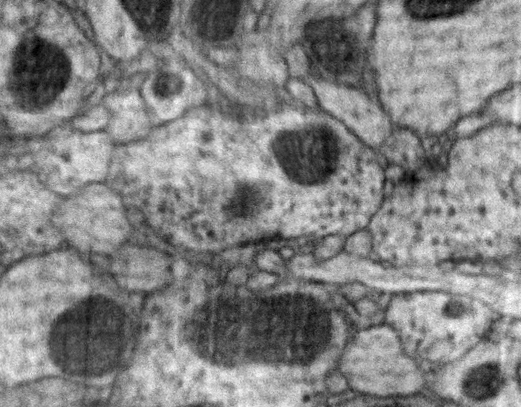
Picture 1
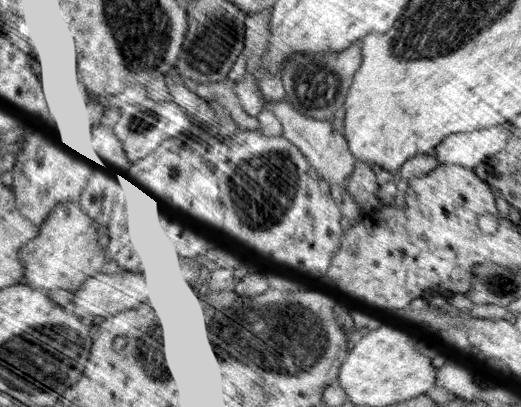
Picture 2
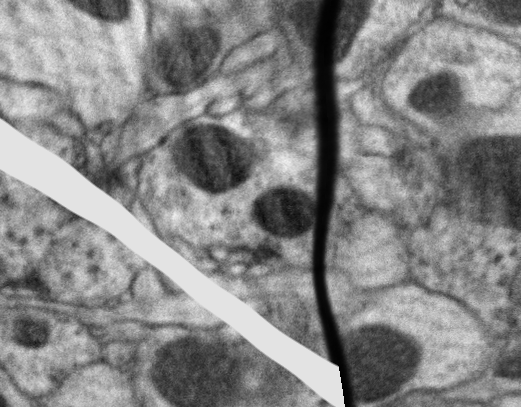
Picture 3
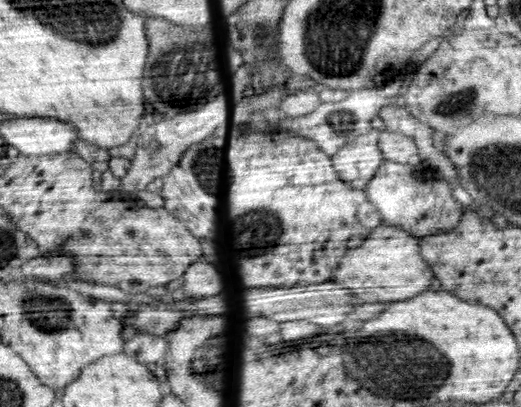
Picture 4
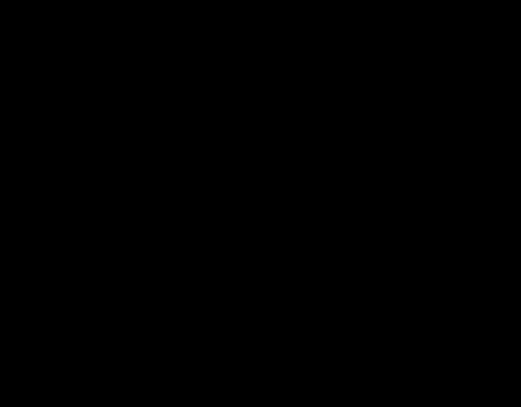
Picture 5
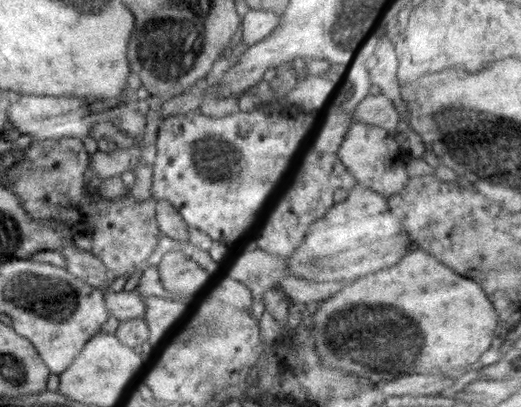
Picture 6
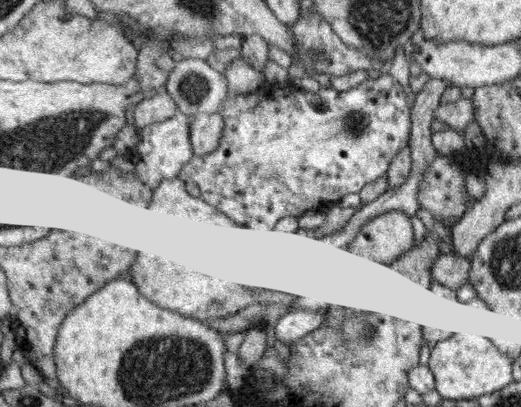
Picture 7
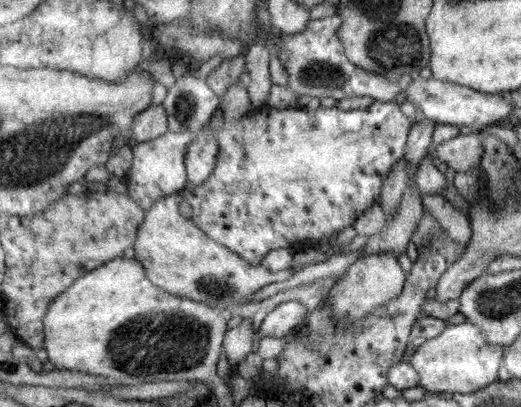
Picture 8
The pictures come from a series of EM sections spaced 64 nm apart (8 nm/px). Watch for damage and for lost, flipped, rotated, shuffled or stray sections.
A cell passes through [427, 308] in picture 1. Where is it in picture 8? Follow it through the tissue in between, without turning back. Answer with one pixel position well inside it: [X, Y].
[498, 304]

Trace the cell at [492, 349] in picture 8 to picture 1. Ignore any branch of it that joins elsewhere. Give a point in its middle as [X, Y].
[375, 362]

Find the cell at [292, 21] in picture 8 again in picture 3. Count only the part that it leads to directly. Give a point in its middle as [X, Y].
[263, 46]

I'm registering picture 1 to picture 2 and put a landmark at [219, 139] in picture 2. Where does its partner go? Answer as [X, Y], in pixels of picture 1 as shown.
[250, 110]

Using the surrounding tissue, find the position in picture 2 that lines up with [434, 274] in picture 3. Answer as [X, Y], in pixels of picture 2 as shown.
[1, 271]

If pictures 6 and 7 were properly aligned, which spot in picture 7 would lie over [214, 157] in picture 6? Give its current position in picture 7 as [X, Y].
[350, 124]

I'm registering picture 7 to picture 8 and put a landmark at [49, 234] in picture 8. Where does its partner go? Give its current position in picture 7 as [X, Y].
[53, 257]

